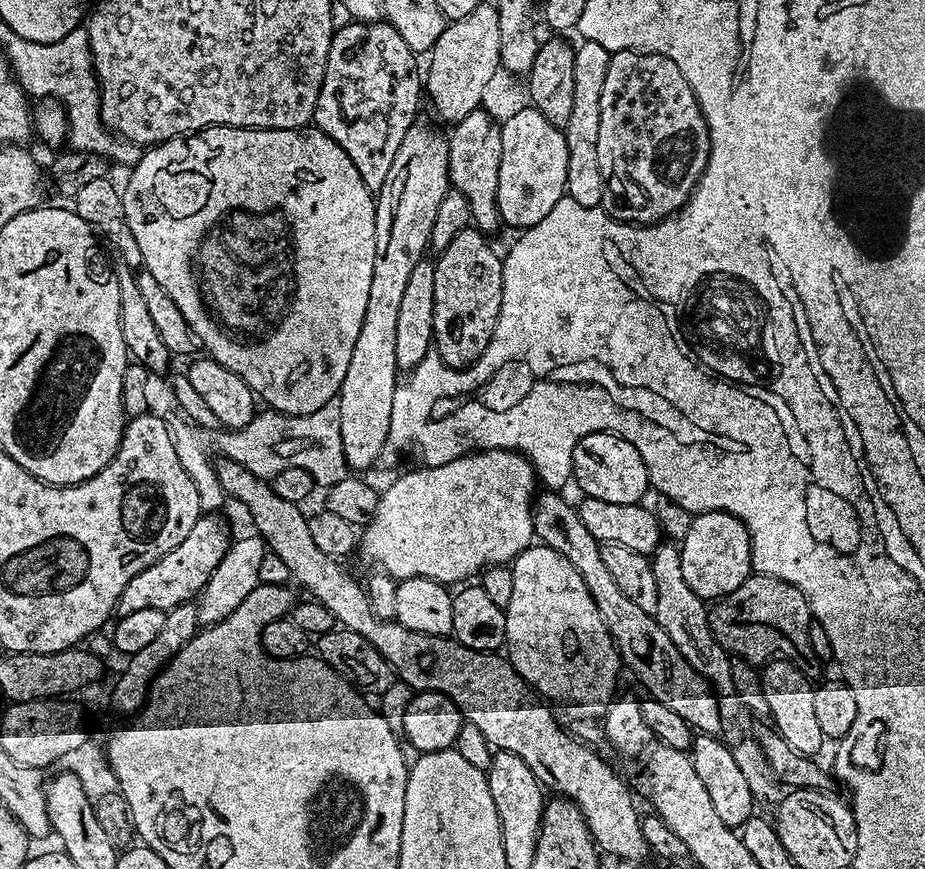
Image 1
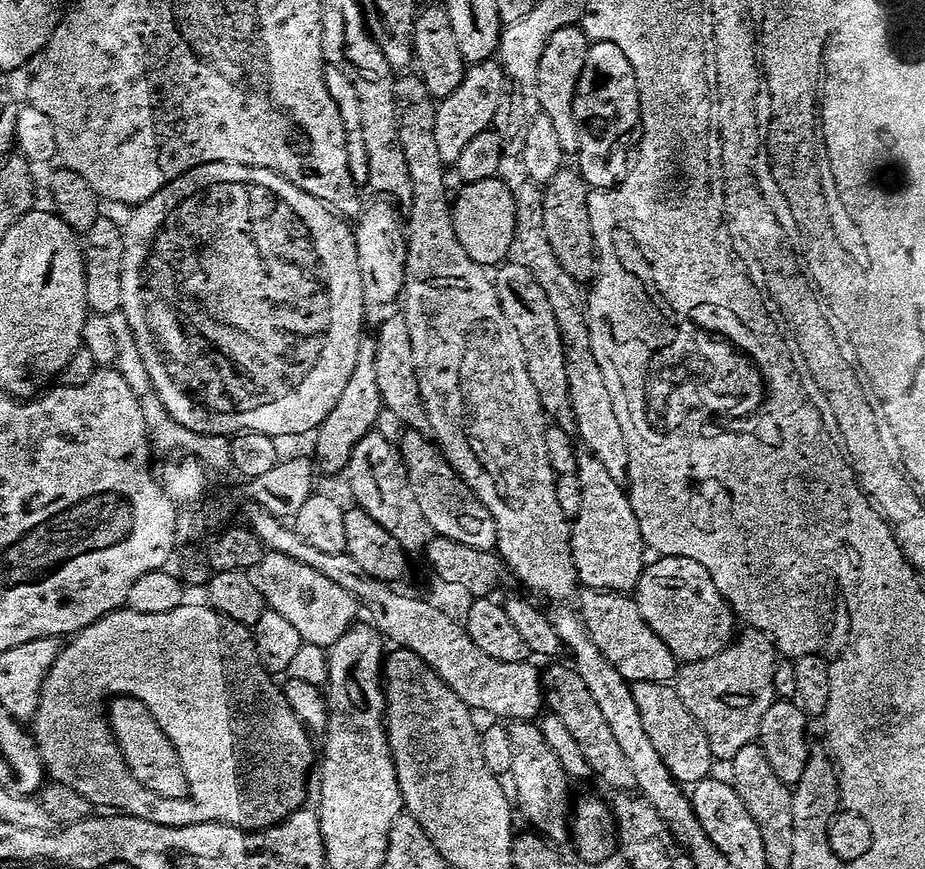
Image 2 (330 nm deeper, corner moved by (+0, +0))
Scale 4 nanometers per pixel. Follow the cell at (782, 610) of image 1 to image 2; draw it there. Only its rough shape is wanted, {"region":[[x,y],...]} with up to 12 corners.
{"region":[[748,626],[681,663],[678,698],[717,761],[759,737],[776,642]]}

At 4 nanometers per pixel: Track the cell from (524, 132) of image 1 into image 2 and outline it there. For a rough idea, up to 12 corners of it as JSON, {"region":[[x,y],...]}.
{"region":[[500,178],[470,182],[450,207],[474,262],[509,259],[516,198]]}

